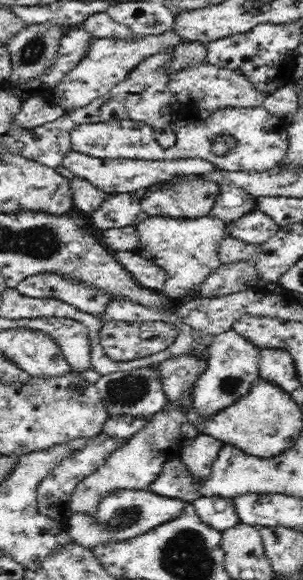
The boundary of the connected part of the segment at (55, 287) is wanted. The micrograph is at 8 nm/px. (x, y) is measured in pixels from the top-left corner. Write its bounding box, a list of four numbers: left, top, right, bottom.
[16,270,112,318]

